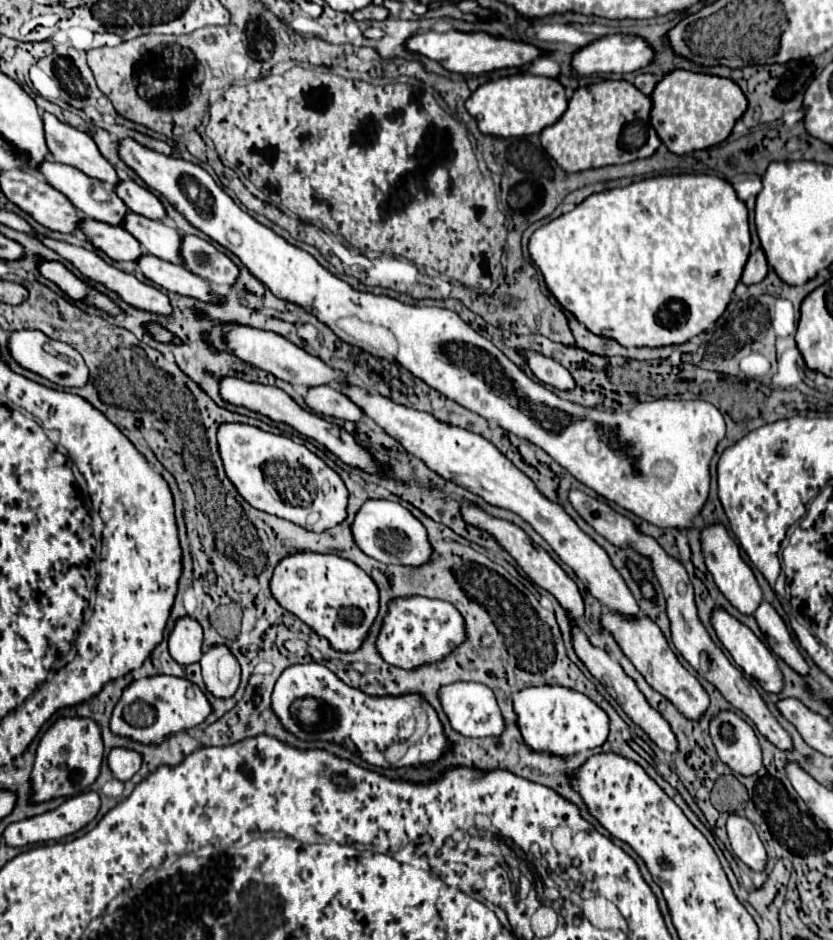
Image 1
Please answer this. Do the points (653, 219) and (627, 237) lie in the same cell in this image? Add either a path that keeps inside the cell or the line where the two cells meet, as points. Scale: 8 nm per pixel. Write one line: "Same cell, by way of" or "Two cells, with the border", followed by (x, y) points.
Same cell, by way of (642, 227)

